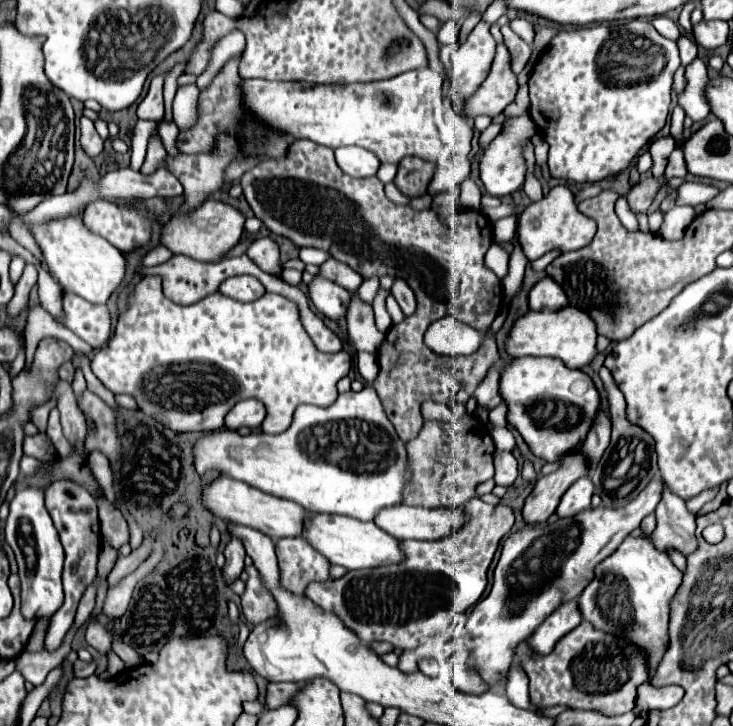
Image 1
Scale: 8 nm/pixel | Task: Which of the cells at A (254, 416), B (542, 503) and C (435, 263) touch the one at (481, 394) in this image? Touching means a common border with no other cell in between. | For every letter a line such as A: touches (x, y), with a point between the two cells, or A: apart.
A: apart
B: apart
C: touches (487, 374)

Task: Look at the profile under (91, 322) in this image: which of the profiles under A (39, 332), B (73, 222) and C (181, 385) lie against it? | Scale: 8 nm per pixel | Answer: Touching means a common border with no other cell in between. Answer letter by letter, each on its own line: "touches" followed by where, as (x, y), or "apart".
A: touches (75, 334)
B: touches (84, 298)
C: touches (107, 340)

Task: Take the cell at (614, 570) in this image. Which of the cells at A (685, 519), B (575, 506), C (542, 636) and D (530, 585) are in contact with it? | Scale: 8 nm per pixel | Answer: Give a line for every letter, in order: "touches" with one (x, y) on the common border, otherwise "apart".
A: touches (656, 547)
B: apart
C: touches (579, 610)
D: touches (600, 563)

